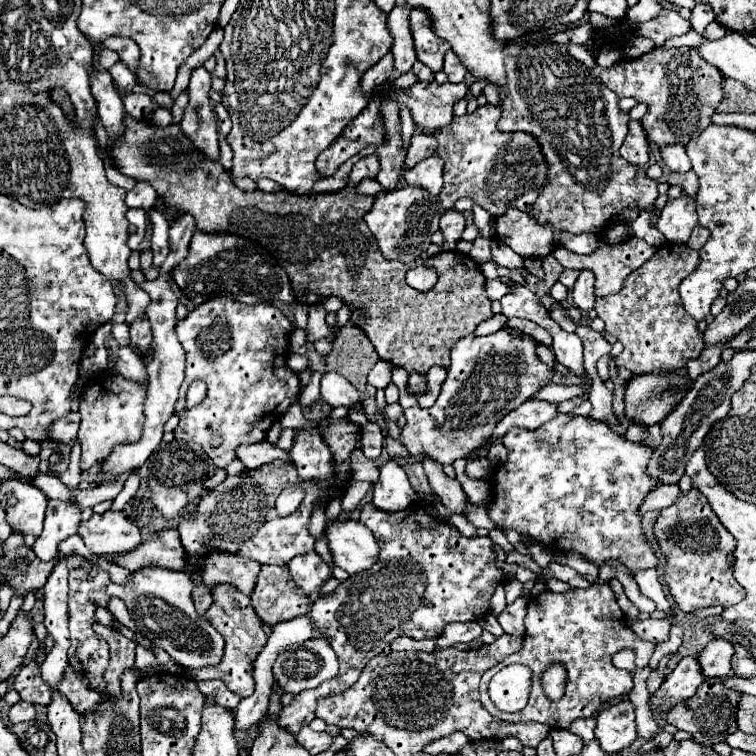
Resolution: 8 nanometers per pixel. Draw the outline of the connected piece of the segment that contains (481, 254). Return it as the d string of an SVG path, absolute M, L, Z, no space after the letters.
M479 235L479 237L473 241L473 249L469 251L469 255L471 255L477 263L481 263L481 261L493 261L493 255L491 255L491 249L489 249L489 241L487 241L483 235Z

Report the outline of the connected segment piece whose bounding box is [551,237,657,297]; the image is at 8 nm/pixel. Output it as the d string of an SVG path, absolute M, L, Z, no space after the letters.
M631 237L621 245L601 245L597 251L593 251L591 255L579 255L579 253L571 253L565 247L555 247L551 251L551 255L569 269L591 269L595 273L595 297L607 297L613 293L619 293L623 287L623 279L635 271L639 265L643 265L643 261L647 261L657 249L647 245L643 239Z

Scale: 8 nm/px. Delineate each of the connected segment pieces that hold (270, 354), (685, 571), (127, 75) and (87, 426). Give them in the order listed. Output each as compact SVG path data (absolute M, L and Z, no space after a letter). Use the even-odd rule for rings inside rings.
M221 297L221 299L211 299L207 303L201 303L193 311L189 311L189 315L177 323L177 337L187 357L185 379L179 389L177 405L185 405L185 391L189 383L195 379L205 381L207 397L203 403L199 403L193 409L185 409L185 407L177 409L181 423L175 429L175 439L179 443L199 443L217 467L227 467L233 459L237 459L235 449L239 445L251 445L263 441L267 429L271 429L271 425L279 421L293 403L297 403L301 391L299 375L287 367L287 359L291 355L291 345L289 345L291 331L293 331L293 321L271 303L245 305ZM215 437L221 437L221 445L213 449L211 441Z
M691 489L689 493L681 493L671 507L661 511L655 523L655 537L659 539L661 551L667 555L665 581L679 609L695 611L711 605L731 607L745 597L743 587L733 579L733 569L727 563L727 555L735 549L735 539L721 525L699 491Z
M117 61L111 69L109 69L109 73L111 73L111 77L113 77L113 81L115 81L115 85L117 85L117 89L121 91L121 93L131 93L135 87L137 87L137 77L127 69L127 65L123 65L121 61Z
M111 375L109 381L93 385L93 395L81 399L81 429L77 439L81 441L81 471L87 471L95 461L103 461L115 445L119 443L137 443L143 433L143 401L145 389L121 375ZM105 393L105 395L101 395Z

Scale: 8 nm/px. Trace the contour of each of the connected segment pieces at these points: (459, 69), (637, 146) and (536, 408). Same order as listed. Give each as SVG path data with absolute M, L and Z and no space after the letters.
M449 51L445 55L445 67L443 67L443 71L447 73L447 77L449 77L451 83L461 83L465 79L465 73L467 73L467 69L463 67L463 61L453 51Z
M629 121L629 133L621 145L621 155L637 167L643 167L649 161L649 141L639 121Z
M529 399L527 403L519 405L515 411L505 415L505 419L495 427L495 433L491 441L503 437L511 427L525 427L525 429L537 429L543 423L555 419L557 415L557 403L551 401L539 401L539 399Z

